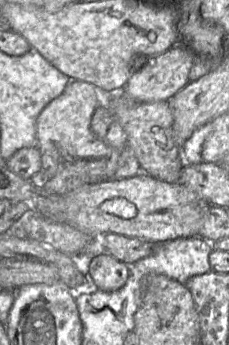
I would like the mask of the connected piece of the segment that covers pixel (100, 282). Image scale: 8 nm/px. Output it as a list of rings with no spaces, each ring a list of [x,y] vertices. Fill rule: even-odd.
[[[110,254],[94,257],[89,263],[88,279],[99,290],[113,292],[121,289],[129,277],[129,266]]]

